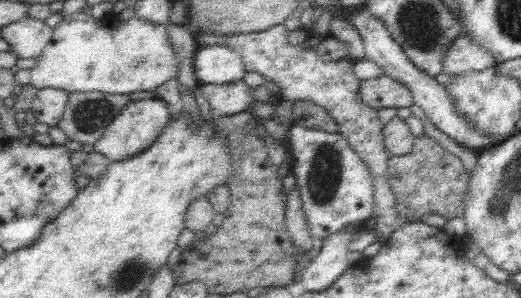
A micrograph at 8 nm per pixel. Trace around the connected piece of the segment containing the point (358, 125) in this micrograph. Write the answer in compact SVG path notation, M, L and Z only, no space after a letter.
M282 23L262 32L240 33L235 36L224 33L212 33L212 31L204 31L204 29L194 35L199 47L206 45L228 45L230 48L233 48L241 57L246 73L258 73L266 80L265 82L274 82L274 84L278 86L279 91L276 93L277 97L280 96L283 100L288 100L290 104L294 104L294 102L298 102L298 100L306 100L314 104L319 104L328 111L328 114L340 125L340 133L348 139L355 153L360 156L366 163L366 166L368 166L374 185L374 207L371 216L371 218L373 218L373 231L374 234L376 234L376 240L383 244L394 234L394 230L402 225L398 224L399 212L398 209L396 209L397 201L393 196L387 175L388 160L391 156L384 144L384 124L377 119L377 110L372 108L372 105L364 103L364 99L360 97L358 90L360 90L362 79L354 75L351 61L346 57L338 58L338 60L324 60L316 47L314 47L314 49L308 47L304 42L293 44L292 41L288 39L290 32L288 27Z

